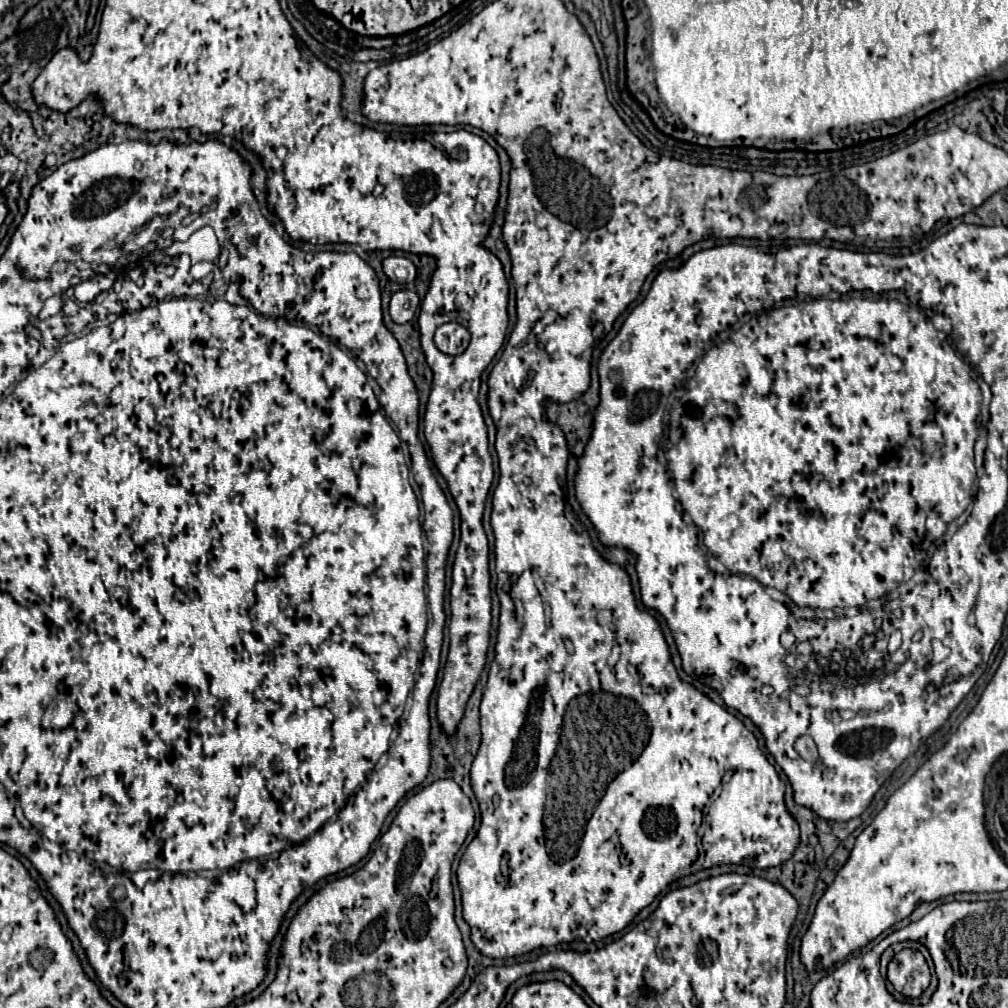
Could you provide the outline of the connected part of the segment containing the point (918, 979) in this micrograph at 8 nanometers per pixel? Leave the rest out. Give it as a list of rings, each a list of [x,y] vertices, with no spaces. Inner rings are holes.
[[[902,949],[888,963],[888,981],[904,997],[920,997],[928,989],[930,979],[930,967],[916,949]]]

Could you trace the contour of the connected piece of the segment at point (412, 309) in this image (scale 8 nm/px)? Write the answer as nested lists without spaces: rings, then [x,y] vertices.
[[[402,289],[402,291],[394,293],[392,301],[390,301],[390,317],[392,317],[392,321],[394,323],[408,323],[416,315],[418,305],[420,305],[420,299],[418,299],[416,291]]]

